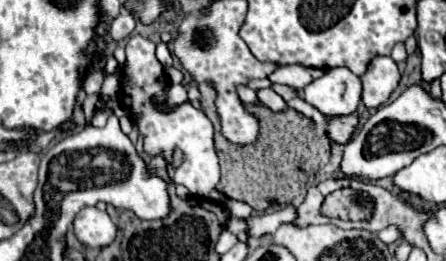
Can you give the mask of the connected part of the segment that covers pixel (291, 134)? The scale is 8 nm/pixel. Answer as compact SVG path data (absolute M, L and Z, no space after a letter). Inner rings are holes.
M200 84L200 106L202 112L210 118L215 130L214 144L216 154L221 167L220 188L226 198L242 200L254 210L266 210L270 206L270 200L275 198L280 204L294 204L300 206L306 198L306 186L308 178L318 170L322 164L328 164L330 160L330 136L324 128L318 128L310 118L296 110L286 112L272 112L268 108L248 106L246 108L258 116L260 120L260 138L252 146L236 146L230 144L220 134L220 118L216 114L214 98L216 92L208 84ZM250 156L254 156L250 164Z

